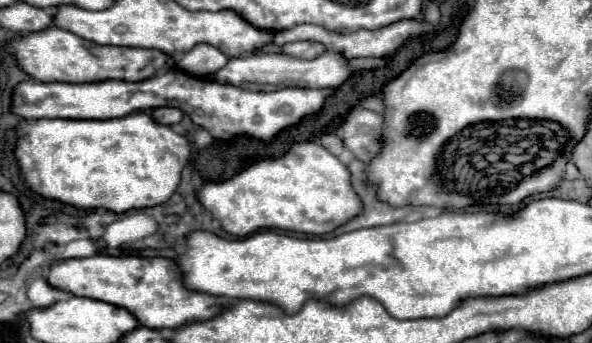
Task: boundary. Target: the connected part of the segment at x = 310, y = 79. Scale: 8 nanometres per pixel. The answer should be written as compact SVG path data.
M255 52L243 58L231 58L225 68L211 74L209 78L221 82L221 84L235 84L241 86L243 82L253 84L273 84L273 86L299 86L299 88L339 88L345 84L355 70L349 66L349 60L345 56L335 56L335 52L325 52L313 60L299 60L287 54L265 54Z

